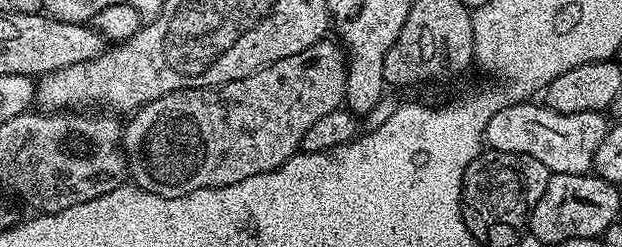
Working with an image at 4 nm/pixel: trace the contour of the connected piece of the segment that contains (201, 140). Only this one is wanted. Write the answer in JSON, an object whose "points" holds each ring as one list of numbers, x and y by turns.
{"points":[[324,38,320,42,308,46,308,50,300,50,300,54,280,58,276,62,272,62,268,67,260,69,259,72,253,72,244,78,233,80,227,84,219,84,217,88,176,90,172,94,164,94,164,98,156,98,144,105,143,108,137,109,125,121,122,134,122,150,126,154,128,172,133,183,139,188,148,190,152,194,160,194,164,198,180,198,201,188,223,188,224,186,232,186,236,182,244,182,244,178,252,178,256,174,271,172,284,162,288,162,301,149,302,139,308,129,315,122,320,122,320,118,324,118,324,114,332,114,332,110,343,107,346,99,346,53,341,43,331,40,330,38]]}

